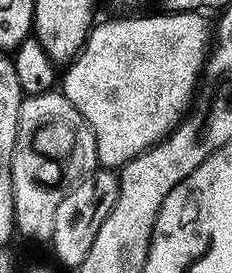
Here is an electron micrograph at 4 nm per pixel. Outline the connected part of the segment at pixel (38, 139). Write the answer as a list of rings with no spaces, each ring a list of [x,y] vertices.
[[[57,89],[26,94],[22,108],[19,109],[19,123],[25,123],[25,131],[21,131],[21,147],[29,151],[29,143],[33,143],[33,151],[41,151],[41,155],[49,155],[49,159],[53,159],[53,167],[61,163],[61,175],[65,175],[65,179],[77,179],[81,171],[93,175],[89,167],[95,171],[99,167],[93,162],[93,146],[96,145],[96,141],[95,137],[89,139],[92,129],[85,131],[87,127],[81,127],[85,119],[83,116],[77,119],[79,115],[73,115],[74,110],[75,105],[71,105],[71,101],[67,101],[67,97]]]

